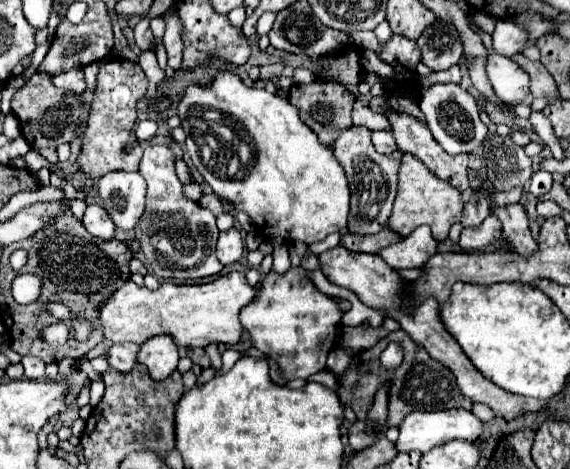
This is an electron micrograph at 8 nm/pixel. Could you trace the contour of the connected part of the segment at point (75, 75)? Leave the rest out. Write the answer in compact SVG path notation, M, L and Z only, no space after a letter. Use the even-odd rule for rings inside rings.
M72 68L68 72L62 72L62 74L56 74L52 76L54 80L54 86L56 88L66 88L70 92L74 92L76 96L82 96L86 84L84 84L84 72L82 68Z

